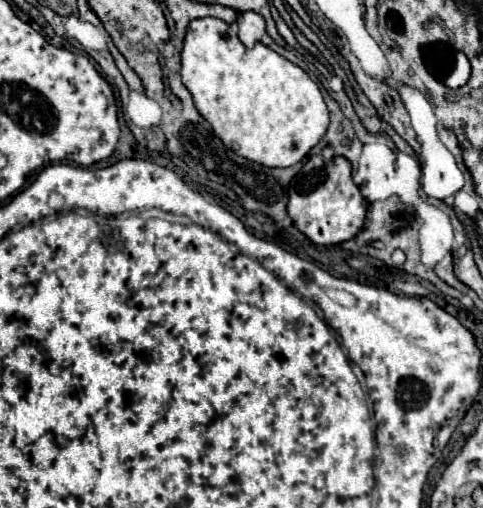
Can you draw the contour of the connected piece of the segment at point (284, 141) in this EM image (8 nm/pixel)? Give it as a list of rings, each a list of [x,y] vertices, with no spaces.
[[[197,18],[189,22],[181,50],[181,78],[193,96],[195,108],[227,148],[237,156],[271,168],[285,168],[303,160],[329,126],[329,110],[321,90],[299,66],[261,42],[247,48],[237,38],[235,24],[231,26],[219,18]]]

